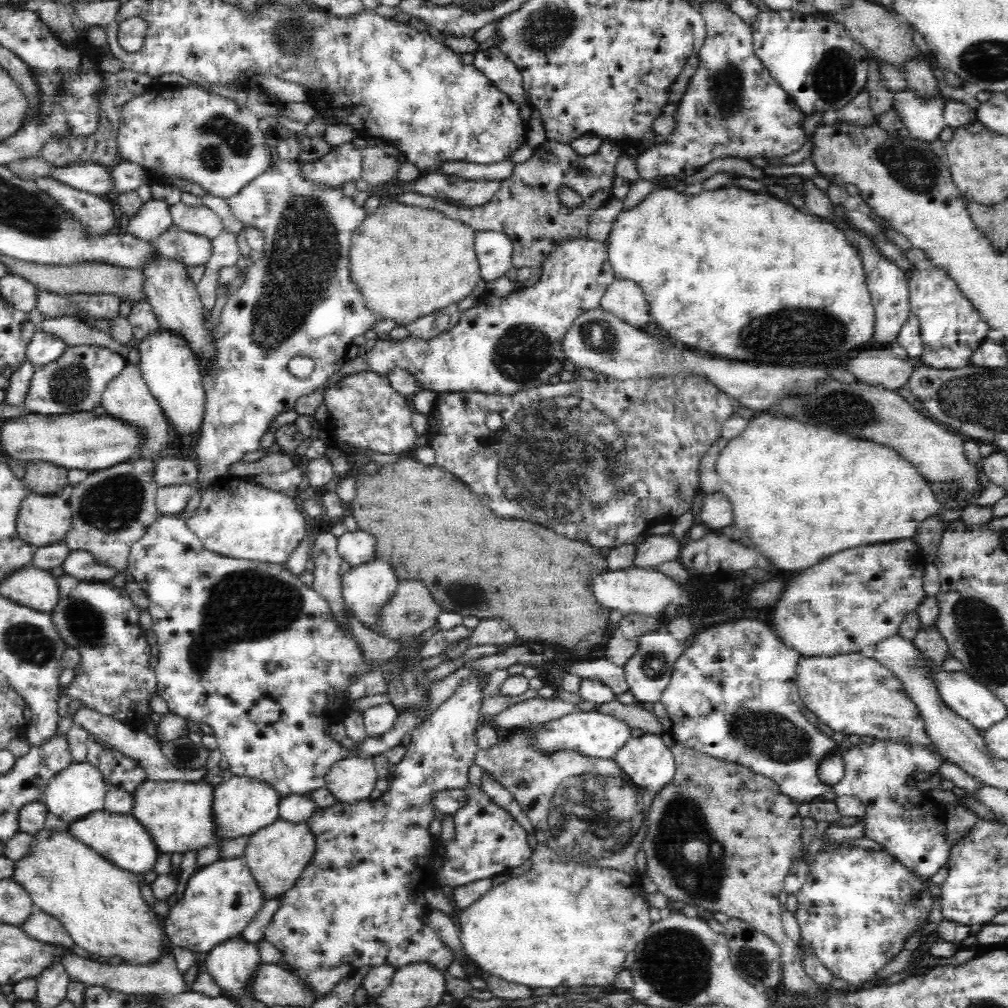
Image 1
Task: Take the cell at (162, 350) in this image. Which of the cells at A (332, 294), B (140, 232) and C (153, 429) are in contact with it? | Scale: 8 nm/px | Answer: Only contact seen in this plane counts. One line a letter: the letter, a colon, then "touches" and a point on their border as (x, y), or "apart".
A: touches (204, 402)
B: apart
C: touches (153, 395)

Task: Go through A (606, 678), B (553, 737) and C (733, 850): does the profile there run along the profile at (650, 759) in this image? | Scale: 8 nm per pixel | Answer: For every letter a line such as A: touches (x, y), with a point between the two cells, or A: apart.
A: apart
B: touches (622, 747)
C: touches (673, 771)

